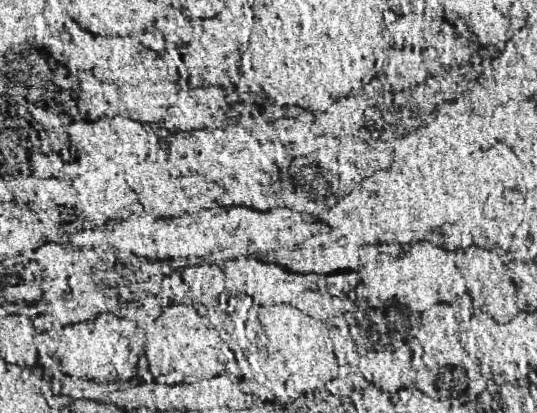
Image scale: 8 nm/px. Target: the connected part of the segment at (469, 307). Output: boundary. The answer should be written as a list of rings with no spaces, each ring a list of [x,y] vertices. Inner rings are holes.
[[[464,292],[452,306],[454,306],[454,310],[456,310],[458,322],[468,322],[468,320],[474,316],[474,312],[476,312],[474,300],[472,300],[472,296],[470,296],[468,292]]]

